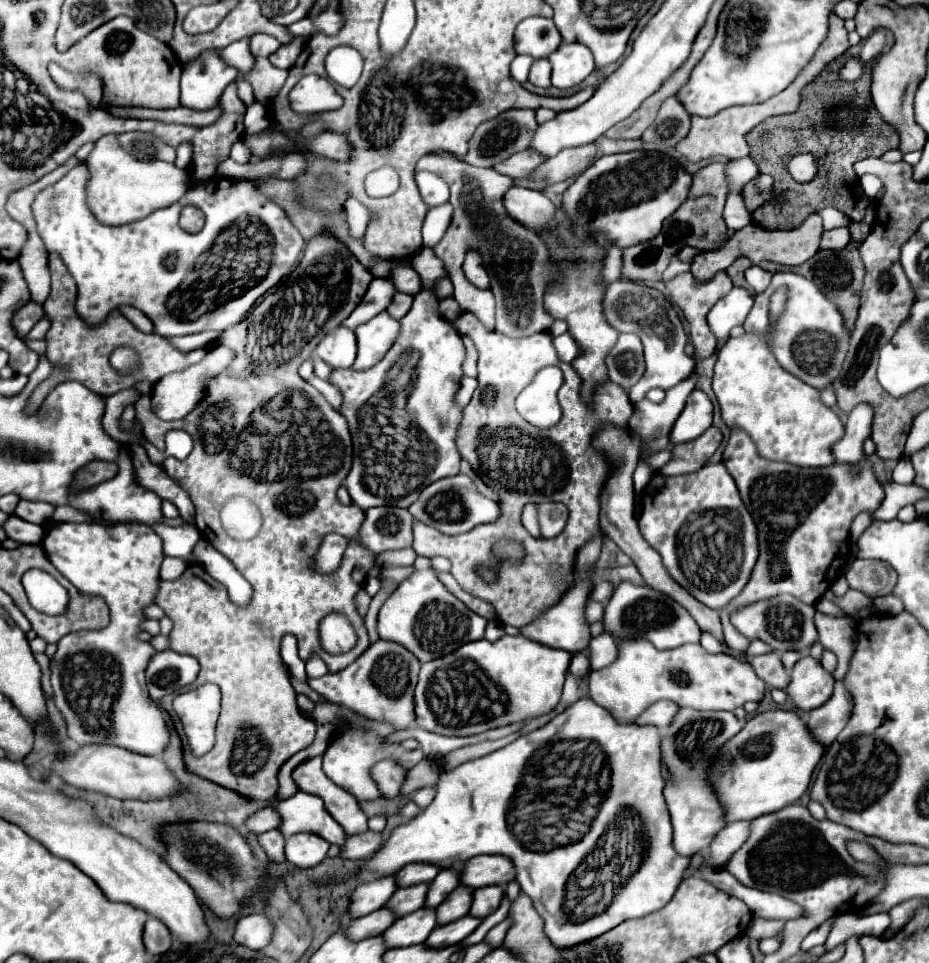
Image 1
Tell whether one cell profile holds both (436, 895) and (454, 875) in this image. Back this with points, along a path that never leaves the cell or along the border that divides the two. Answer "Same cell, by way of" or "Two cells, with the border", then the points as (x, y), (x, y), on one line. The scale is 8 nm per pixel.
Same cell, by way of (443, 884)

